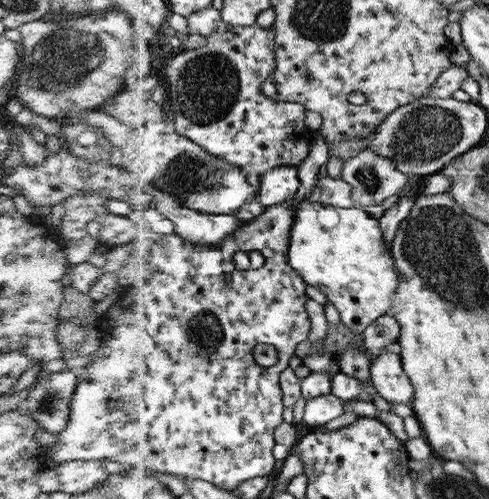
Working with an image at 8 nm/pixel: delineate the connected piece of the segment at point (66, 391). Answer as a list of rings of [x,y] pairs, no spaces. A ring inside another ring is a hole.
[[[75,372],[41,374],[38,384],[29,389],[25,402],[32,418],[45,431],[57,435],[65,429],[70,402],[77,388]]]

